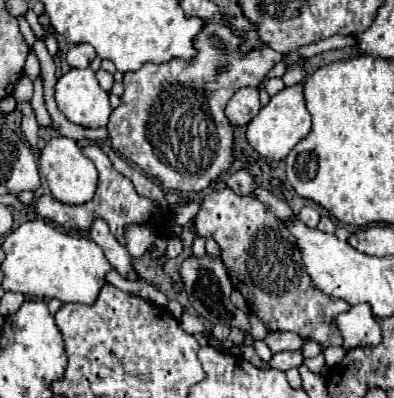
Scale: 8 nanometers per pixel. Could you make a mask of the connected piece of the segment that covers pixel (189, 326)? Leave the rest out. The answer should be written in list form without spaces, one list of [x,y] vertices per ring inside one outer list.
[[[187,311],[181,315],[179,323],[181,323],[183,331],[187,331],[187,333],[191,333],[191,335],[195,335],[195,333],[203,333],[203,331],[205,331],[205,323],[203,323],[203,319],[199,319],[197,315],[191,315],[191,313],[187,313]]]

